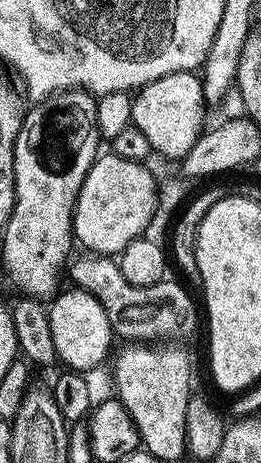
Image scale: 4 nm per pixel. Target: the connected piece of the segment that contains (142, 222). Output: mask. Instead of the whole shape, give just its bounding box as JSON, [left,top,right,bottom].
[74,151,156,255]

